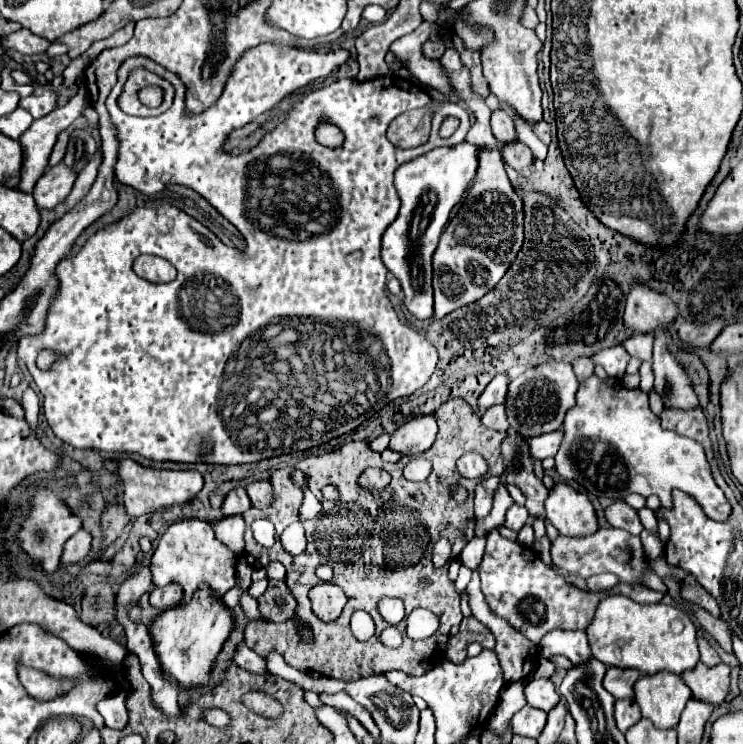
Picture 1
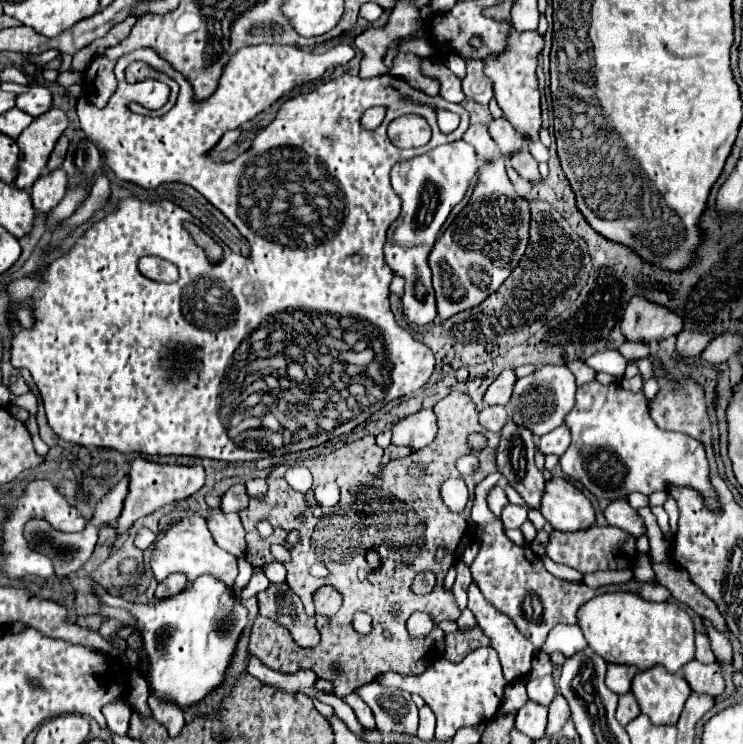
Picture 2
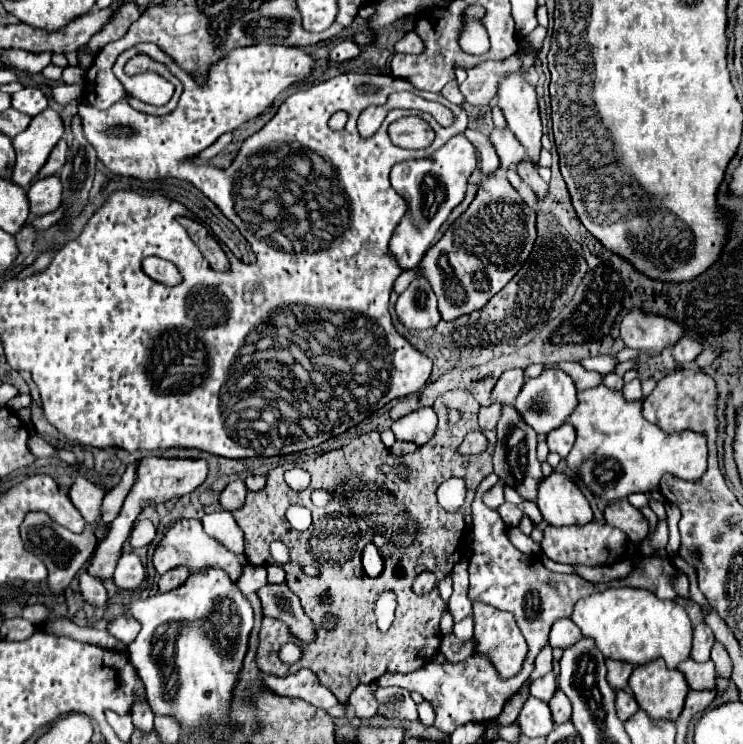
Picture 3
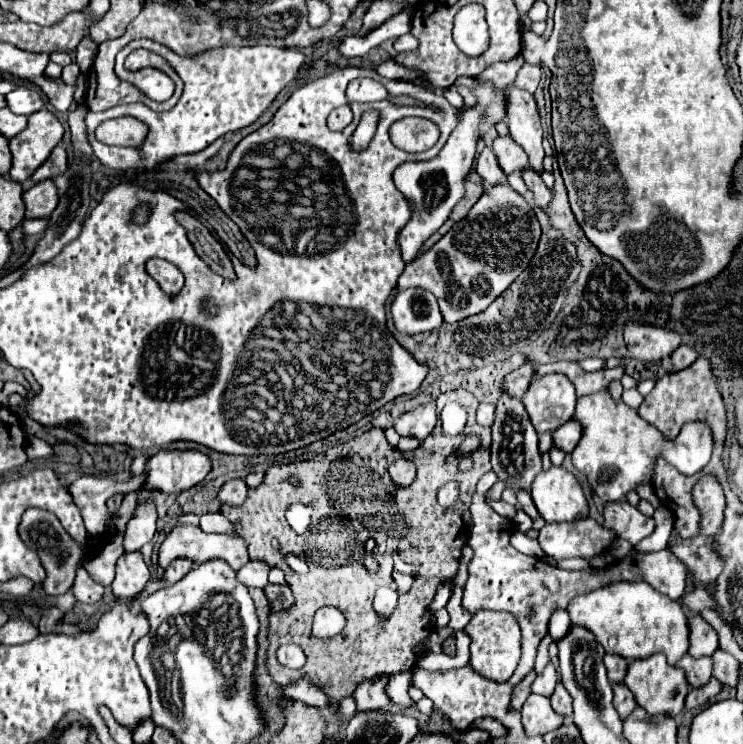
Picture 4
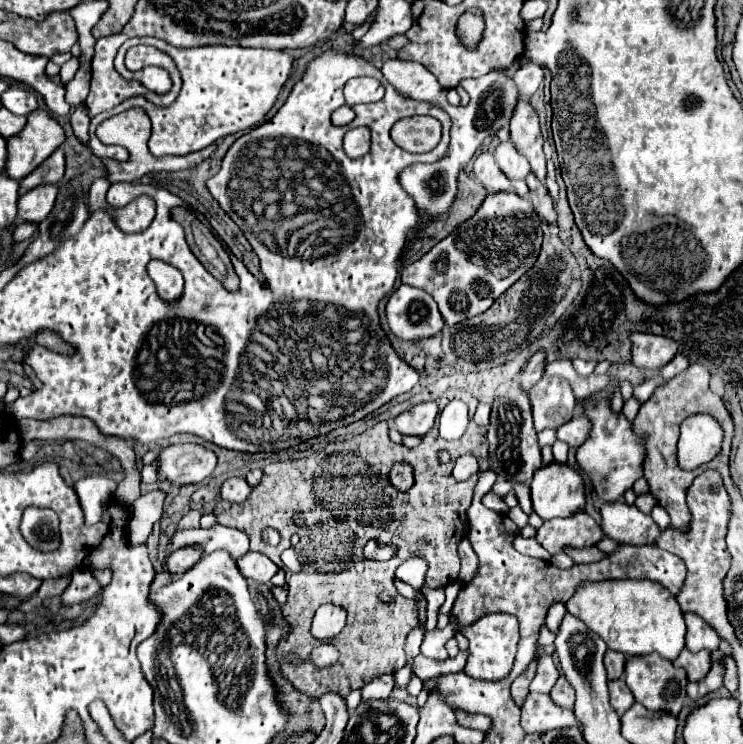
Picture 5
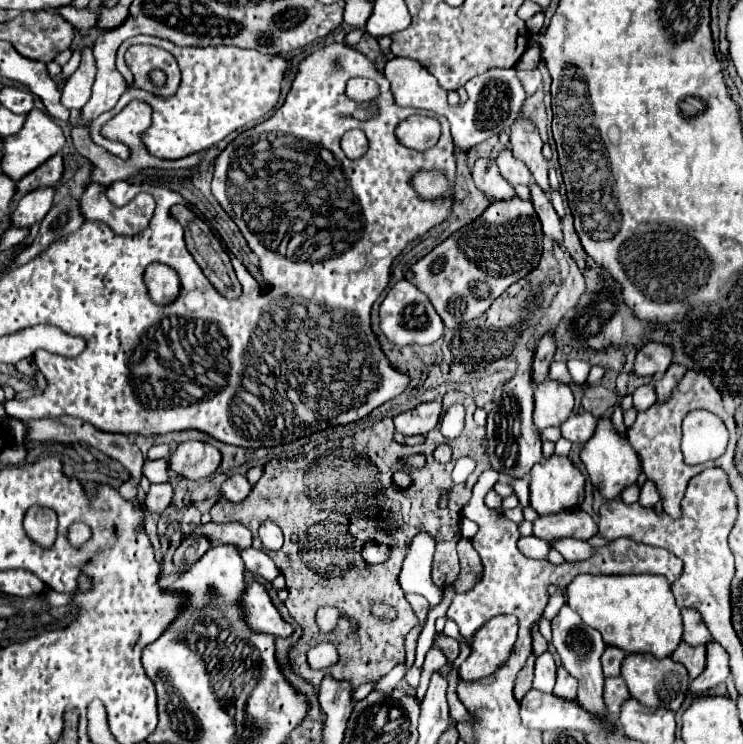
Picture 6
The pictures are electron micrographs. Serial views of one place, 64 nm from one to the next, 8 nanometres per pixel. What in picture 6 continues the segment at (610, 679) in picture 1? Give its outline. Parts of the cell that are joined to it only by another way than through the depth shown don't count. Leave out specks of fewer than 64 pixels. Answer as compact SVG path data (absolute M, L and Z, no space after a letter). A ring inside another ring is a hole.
M606 648L602 656L602 666L604 666L604 676L620 676L620 666L624 660L624 652L618 648Z

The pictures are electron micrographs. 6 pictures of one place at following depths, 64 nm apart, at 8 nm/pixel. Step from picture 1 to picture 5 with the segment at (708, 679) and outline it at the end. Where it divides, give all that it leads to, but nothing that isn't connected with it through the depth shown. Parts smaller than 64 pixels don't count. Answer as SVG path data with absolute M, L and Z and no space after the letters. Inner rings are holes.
M684 648L684 652L680 652L680 656L674 660L674 666L684 668L688 672L690 682L700 682L708 674L708 670L712 668L712 658L708 652L692 654Z

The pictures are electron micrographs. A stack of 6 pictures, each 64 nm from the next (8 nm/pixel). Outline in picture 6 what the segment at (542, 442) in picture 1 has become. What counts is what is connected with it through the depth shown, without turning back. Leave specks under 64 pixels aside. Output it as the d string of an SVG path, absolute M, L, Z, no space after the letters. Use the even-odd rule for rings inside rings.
M582 412L582 414L572 414L562 426L562 438L570 440L570 442L580 442L586 444L588 438L592 438L592 432L596 430L596 416L590 412Z

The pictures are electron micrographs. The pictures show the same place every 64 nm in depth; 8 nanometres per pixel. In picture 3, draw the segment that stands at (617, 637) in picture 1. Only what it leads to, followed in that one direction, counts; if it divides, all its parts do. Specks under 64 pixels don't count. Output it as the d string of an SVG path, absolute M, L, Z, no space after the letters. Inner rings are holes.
M608 588L600 594L592 594L574 606L572 620L584 636L596 642L604 658L630 662L634 666L664 658L670 670L690 658L692 622L684 606L674 600L656 600L652 592L640 588Z

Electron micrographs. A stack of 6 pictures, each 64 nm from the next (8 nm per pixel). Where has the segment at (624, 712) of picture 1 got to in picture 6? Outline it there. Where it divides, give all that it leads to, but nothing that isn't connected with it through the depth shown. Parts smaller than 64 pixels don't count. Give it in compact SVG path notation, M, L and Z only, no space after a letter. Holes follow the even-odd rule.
M618 676L618 678L606 678L604 682L604 702L608 704L608 710L612 714L618 714L622 704L630 698L630 692L624 684L624 680Z

